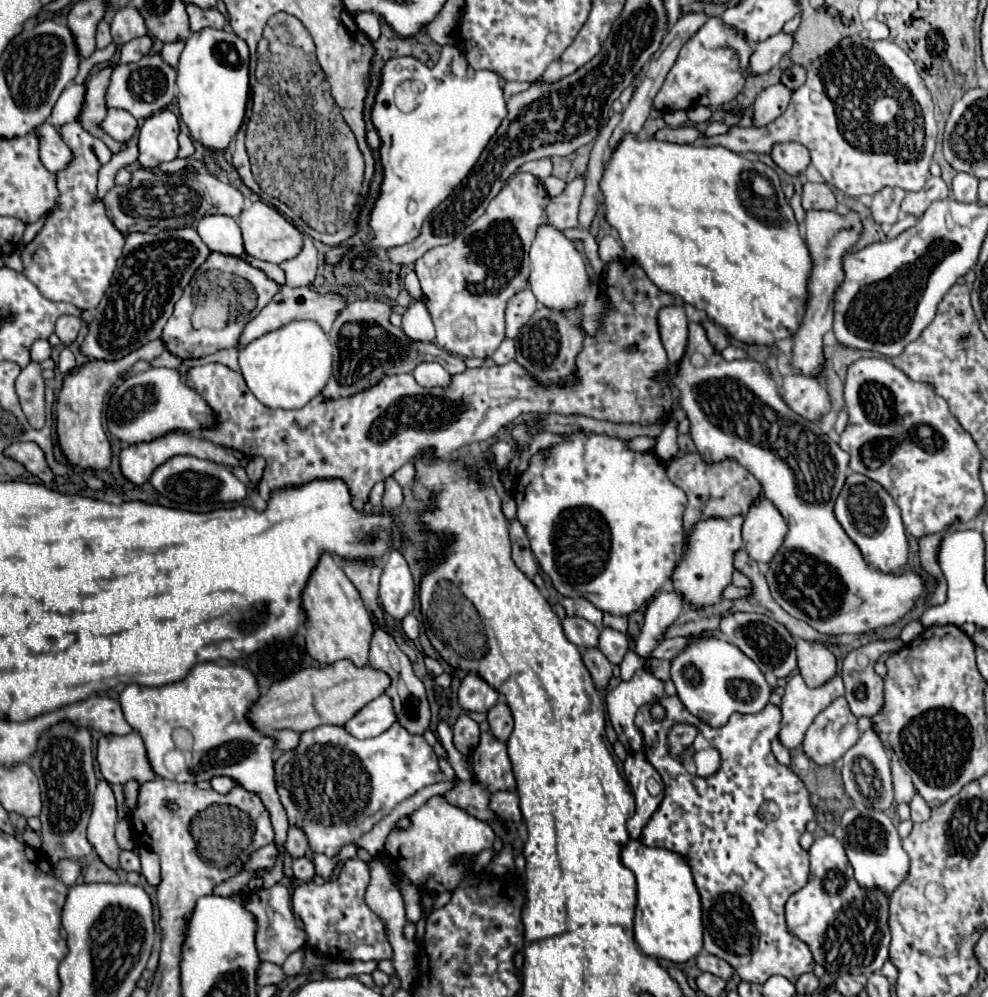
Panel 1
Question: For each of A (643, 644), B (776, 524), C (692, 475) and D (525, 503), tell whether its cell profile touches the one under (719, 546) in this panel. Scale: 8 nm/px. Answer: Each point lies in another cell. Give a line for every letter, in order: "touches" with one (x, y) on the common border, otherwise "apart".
A: touches (680, 592)
B: touches (741, 532)
C: touches (713, 516)
D: touches (679, 559)

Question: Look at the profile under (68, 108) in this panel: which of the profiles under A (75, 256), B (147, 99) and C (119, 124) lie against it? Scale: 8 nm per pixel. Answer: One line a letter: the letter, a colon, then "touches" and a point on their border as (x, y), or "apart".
A: touches (67, 123)
B: apart
C: apart

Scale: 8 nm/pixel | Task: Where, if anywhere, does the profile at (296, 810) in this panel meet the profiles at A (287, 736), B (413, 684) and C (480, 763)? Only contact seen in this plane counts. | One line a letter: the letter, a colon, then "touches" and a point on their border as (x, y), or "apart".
A: touches (292, 748)
B: touches (407, 729)
C: apart

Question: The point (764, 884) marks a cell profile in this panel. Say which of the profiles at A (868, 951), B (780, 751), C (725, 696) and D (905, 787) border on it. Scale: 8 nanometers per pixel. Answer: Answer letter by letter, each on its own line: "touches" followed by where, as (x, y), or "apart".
A: touches (785, 913)
B: touches (775, 756)
C: touches (709, 724)
D: apart

